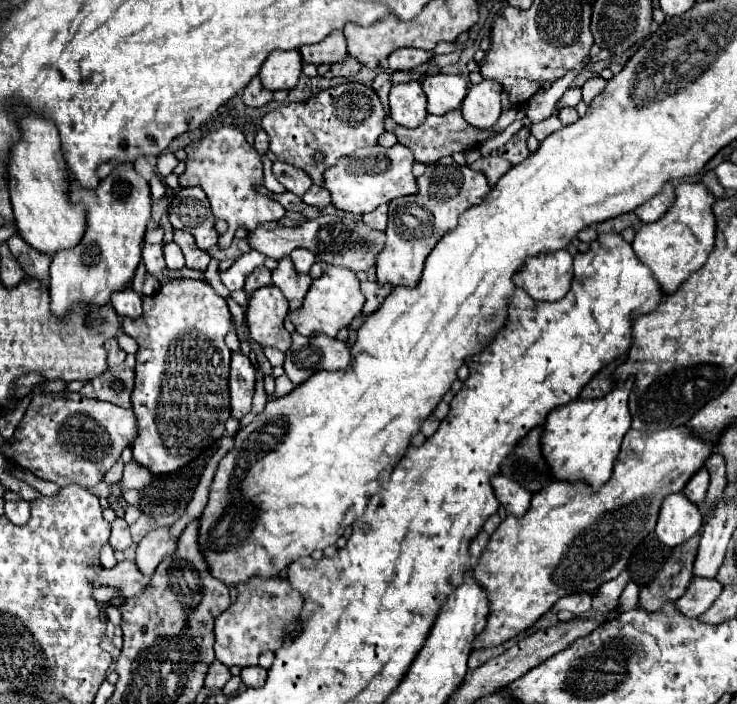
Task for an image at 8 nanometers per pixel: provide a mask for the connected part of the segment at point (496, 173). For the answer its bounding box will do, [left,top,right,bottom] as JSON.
[471,157,511,187]

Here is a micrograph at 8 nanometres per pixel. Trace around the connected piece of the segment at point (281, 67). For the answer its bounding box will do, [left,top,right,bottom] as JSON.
[259,51,303,91]

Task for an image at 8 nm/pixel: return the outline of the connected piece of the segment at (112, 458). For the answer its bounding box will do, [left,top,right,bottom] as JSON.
[5,389,137,489]

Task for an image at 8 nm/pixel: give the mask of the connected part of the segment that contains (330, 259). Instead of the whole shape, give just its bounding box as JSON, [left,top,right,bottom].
[249,215,385,273]

